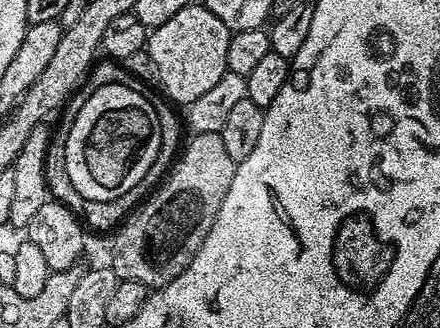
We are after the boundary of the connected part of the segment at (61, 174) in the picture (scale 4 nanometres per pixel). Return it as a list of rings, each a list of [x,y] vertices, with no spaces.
[[[103,58],[98,61],[88,72],[86,80],[80,84],[79,88],[72,96],[67,99],[61,111],[58,113],[59,121],[53,124],[51,128],[51,141],[49,142],[49,150],[45,150],[45,182],[47,183],[47,191],[52,201],[64,204],[70,212],[74,212],[80,221],[86,222],[88,225],[95,224],[103,216],[104,201],[90,200],[82,196],[77,190],[77,186],[73,186],[73,182],[69,179],[69,170],[65,170],[65,142],[69,142],[69,130],[73,126],[73,118],[77,118],[77,110],[81,110],[81,106],[85,106],[85,102],[89,102],[89,94],[93,94],[101,86],[106,84],[124,84],[130,88],[136,87],[137,80],[126,71],[122,63],[116,62],[110,58]]]

